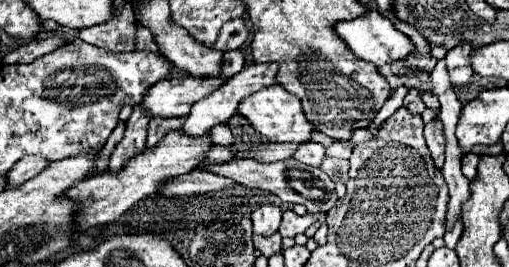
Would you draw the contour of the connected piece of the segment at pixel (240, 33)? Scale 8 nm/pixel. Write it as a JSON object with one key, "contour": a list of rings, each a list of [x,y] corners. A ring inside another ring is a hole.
{"contour":[[[235,19],[235,21],[229,21],[225,25],[225,33],[219,33],[219,37],[211,45],[211,49],[233,51],[233,49],[239,49],[245,43],[245,39],[247,39],[245,23],[243,23],[243,19]]]}

